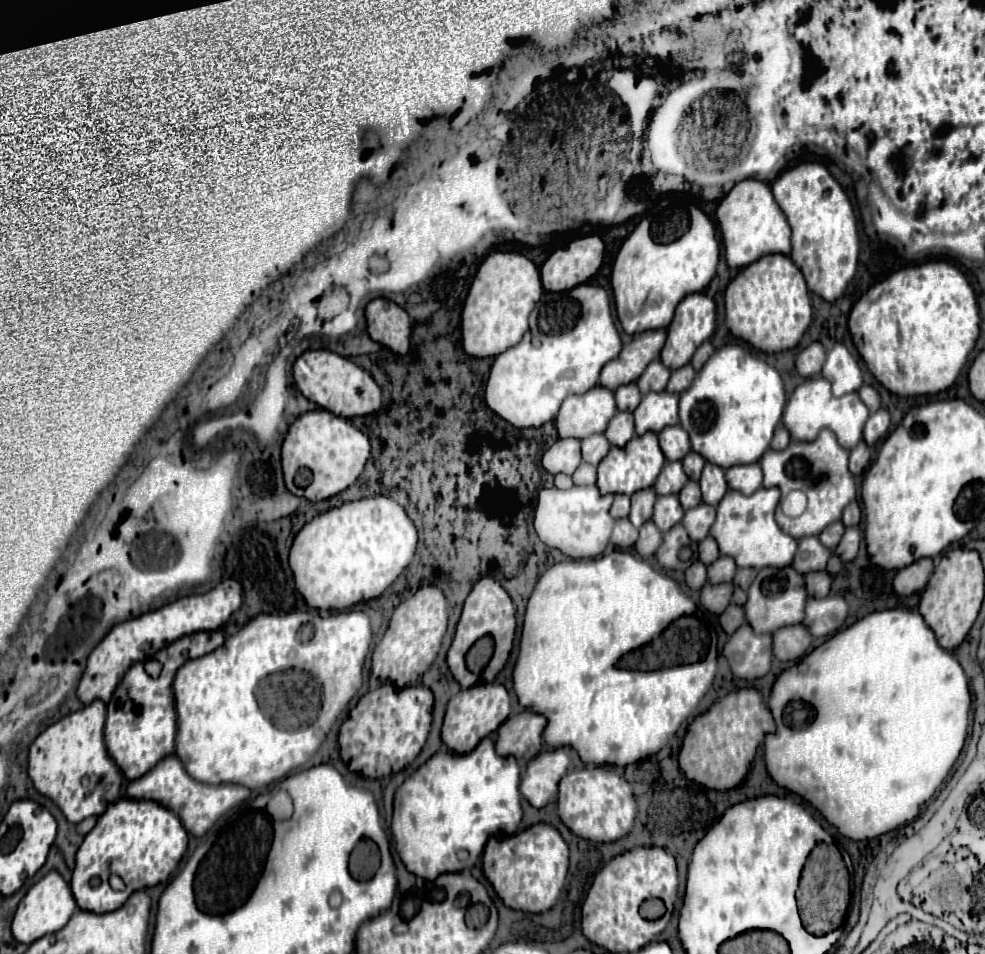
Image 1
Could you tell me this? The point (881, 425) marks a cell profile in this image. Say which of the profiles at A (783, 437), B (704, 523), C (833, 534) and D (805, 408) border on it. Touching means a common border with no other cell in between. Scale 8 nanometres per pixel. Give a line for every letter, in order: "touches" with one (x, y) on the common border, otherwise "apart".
A: apart
B: apart
C: apart
D: touches (864, 426)

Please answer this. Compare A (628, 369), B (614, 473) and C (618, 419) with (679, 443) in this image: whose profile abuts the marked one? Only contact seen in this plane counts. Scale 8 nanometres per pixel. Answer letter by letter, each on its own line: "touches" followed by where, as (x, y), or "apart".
A: apart
B: touches (661, 448)
C: apart

